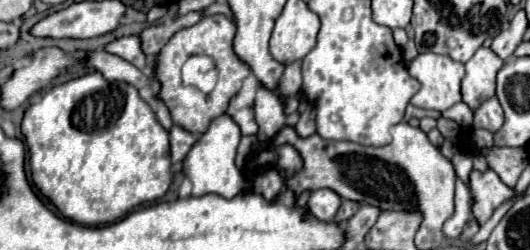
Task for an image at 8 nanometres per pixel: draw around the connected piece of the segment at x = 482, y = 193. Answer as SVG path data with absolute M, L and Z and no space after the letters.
M472 170L470 174L470 192L474 196L474 206L472 206L472 214L474 218L484 224L492 212L504 202L508 200L514 190L508 188L496 172L486 170L486 172L478 172Z

